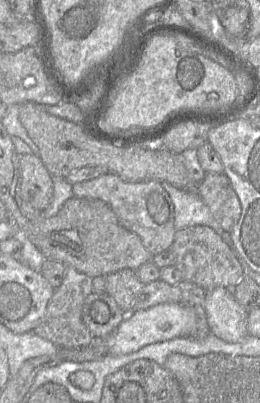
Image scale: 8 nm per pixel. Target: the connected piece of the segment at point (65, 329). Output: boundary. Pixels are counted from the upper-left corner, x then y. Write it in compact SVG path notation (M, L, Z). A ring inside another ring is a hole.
M67 266L62 283L54 290L47 304L45 315L33 332L61 349L78 349L91 346L94 338L82 320L82 306L90 293L92 293L92 278L78 272L71 266Z

